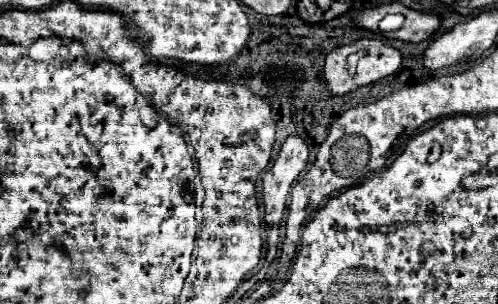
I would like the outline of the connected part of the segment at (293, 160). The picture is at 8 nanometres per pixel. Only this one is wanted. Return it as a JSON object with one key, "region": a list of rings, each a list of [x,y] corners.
{"region":[[[290,134],[286,142],[282,144],[274,164],[262,176],[262,196],[264,196],[264,208],[266,208],[264,220],[268,224],[276,226],[282,220],[282,216],[286,221],[290,205],[290,186],[294,186],[292,182],[296,178],[306,174],[307,166],[308,144],[306,140],[302,136]]]}

